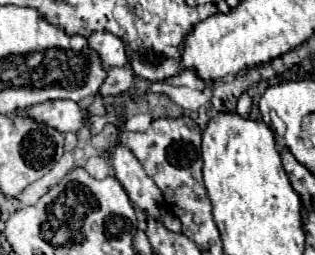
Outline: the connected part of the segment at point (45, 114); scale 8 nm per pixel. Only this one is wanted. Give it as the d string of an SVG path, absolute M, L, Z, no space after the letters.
M64 99L32 105L24 113L40 123L46 123L48 127L62 131L62 133L68 133L68 131L76 133L86 123L86 113L80 107L80 103L64 101Z

